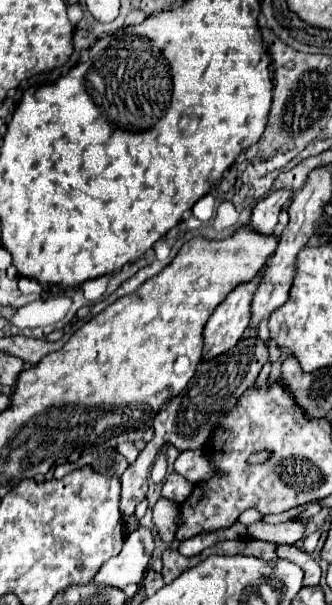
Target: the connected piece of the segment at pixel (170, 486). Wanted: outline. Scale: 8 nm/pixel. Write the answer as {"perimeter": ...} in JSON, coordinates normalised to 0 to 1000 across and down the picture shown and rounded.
{"perimeter":[[[518,782],[500,788],[494,795],[494,805],[488,805],[488,821],[512,825],[512,828],[530,828],[530,831],[554,831],[572,815],[584,808],[584,798],[560,795],[554,788],[542,788],[536,782]]]}

